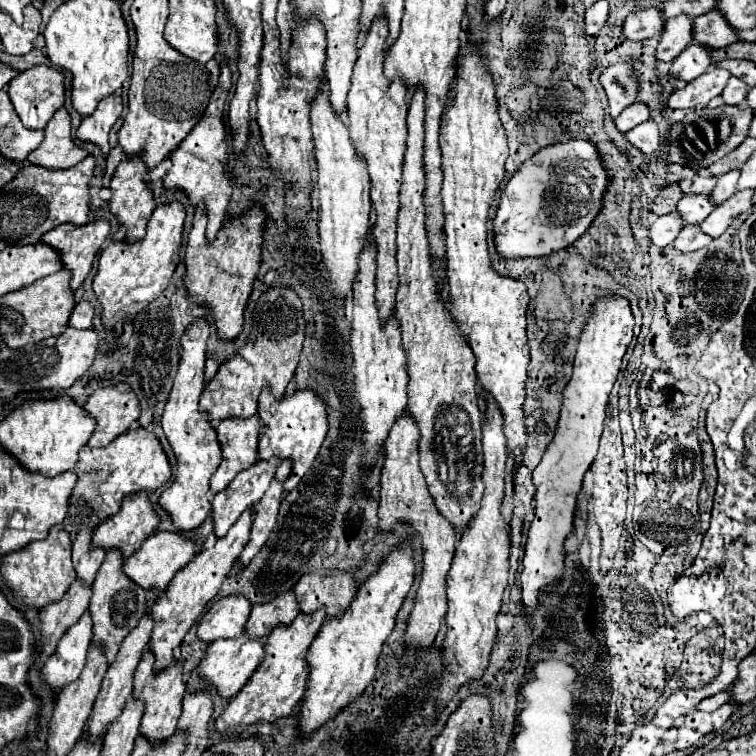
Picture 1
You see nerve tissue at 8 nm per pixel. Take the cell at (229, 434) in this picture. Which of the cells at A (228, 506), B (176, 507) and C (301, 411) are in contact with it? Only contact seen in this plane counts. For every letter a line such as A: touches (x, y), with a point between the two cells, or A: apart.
A: touches (234, 478)
B: touches (221, 459)
C: touches (258, 434)

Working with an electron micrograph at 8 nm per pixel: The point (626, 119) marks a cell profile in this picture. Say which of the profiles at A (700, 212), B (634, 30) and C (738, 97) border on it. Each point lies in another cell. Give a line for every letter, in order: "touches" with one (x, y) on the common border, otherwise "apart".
A: apart
B: apart
C: apart

